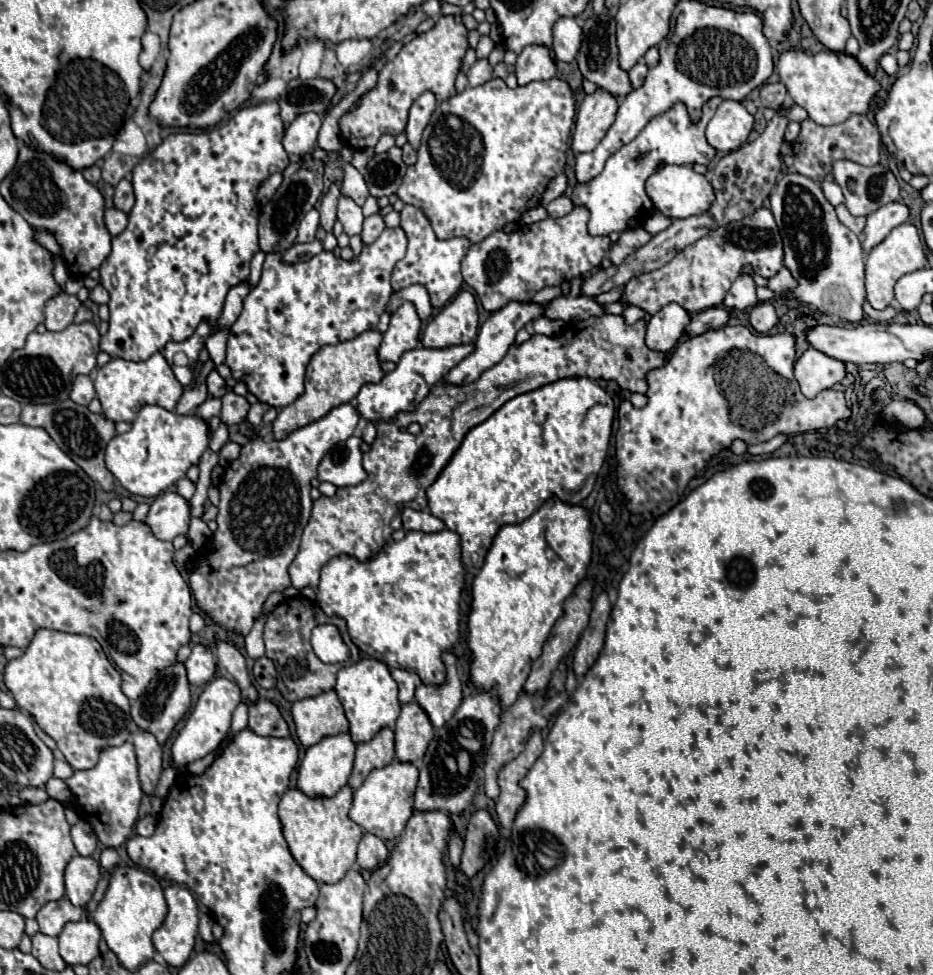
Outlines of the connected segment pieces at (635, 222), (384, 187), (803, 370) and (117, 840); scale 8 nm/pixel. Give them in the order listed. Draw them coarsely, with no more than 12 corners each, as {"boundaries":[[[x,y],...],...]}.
{"boundaries":[[[708,100],[652,118],[576,184],[592,236],[640,226],[652,214],[644,182],[664,164],[708,164]],[[402,148],[376,154],[366,166],[372,196],[392,196],[402,184]],[[808,348],[794,362],[806,398],[846,376],[844,362]],[[130,742],[64,782],[104,846],[130,838],[142,800]]]}

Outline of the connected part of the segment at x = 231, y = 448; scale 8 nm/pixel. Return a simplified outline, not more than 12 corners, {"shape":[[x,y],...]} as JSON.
{"shape":[[227,442],[219,452],[219,464],[227,468],[240,455],[241,446]]}

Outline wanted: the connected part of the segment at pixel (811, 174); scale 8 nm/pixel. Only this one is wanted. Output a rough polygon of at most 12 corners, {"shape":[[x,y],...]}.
{"shape":[[866,116],[844,124],[800,122],[794,168],[822,180],[832,160],[880,162],[880,134]]}

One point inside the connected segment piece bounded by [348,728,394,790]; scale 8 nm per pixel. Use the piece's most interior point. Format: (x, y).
(378, 752)

